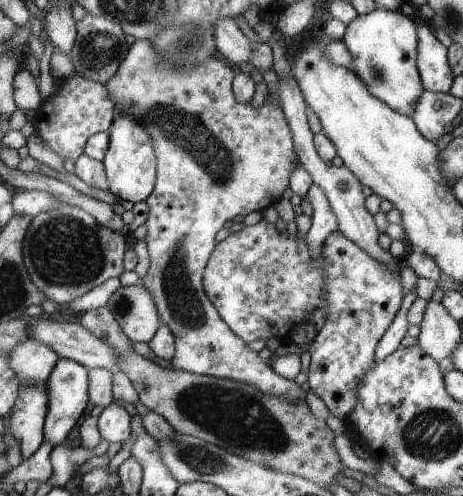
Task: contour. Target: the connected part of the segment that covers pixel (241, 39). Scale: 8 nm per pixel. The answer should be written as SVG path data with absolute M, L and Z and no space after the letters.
M222 18L215 25L218 53L235 66L249 64L253 55L252 42L241 32L232 18Z

